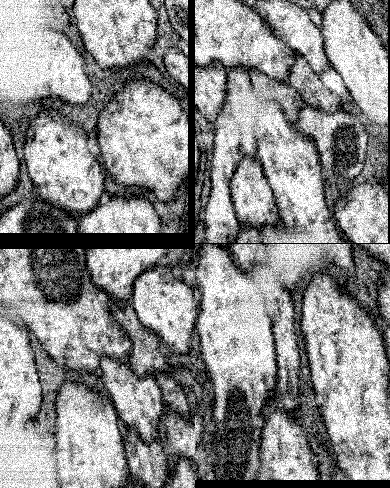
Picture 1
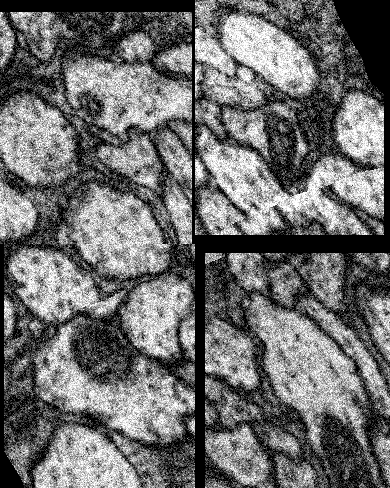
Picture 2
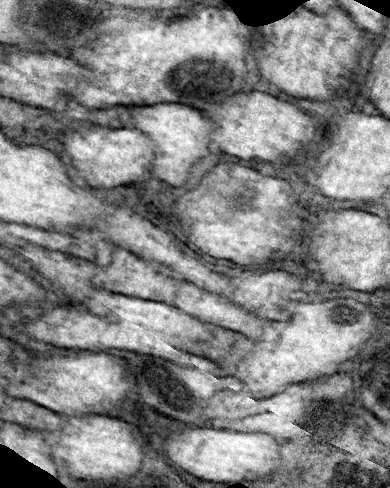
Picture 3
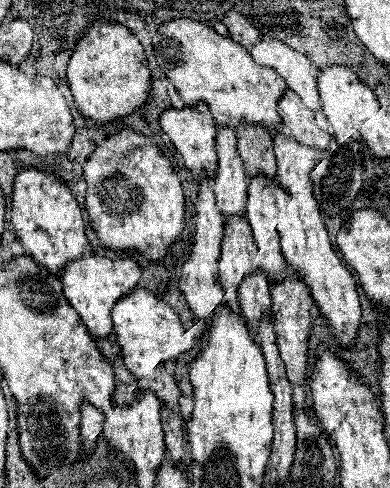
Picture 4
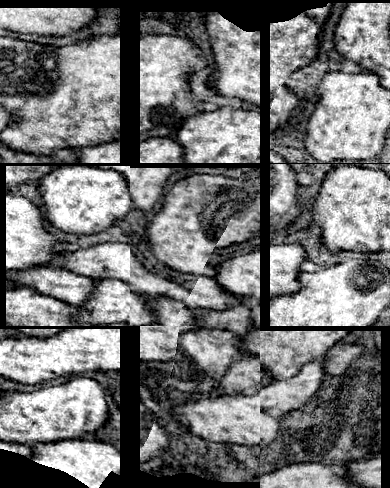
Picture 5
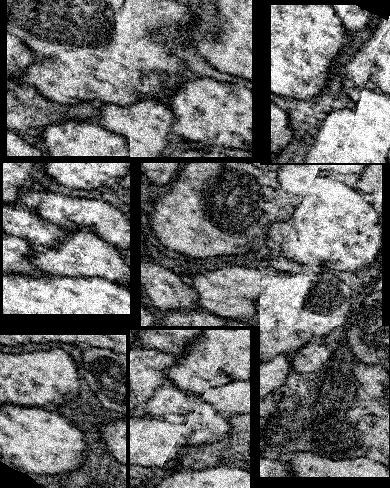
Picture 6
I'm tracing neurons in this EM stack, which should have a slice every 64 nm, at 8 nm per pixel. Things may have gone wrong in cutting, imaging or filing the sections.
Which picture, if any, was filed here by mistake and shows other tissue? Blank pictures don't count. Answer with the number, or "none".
none

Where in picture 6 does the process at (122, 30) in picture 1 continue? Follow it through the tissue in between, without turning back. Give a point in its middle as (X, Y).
(328, 225)

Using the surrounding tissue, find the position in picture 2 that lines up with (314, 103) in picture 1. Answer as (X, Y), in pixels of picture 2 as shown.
(229, 98)

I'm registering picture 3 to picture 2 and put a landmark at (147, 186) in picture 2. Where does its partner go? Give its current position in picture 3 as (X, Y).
(253, 281)

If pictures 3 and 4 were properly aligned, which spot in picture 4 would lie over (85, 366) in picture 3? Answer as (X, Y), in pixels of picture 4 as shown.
(358, 248)

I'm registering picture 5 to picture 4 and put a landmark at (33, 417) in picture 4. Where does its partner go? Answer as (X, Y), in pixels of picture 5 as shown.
(36, 65)

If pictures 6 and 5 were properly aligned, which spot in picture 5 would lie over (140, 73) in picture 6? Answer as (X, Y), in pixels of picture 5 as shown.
(113, 109)

